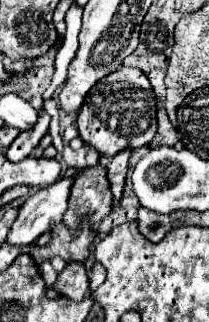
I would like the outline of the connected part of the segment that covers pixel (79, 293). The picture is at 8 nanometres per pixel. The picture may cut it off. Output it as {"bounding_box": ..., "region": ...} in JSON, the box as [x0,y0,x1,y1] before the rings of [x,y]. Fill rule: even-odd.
{"bounding_box":[52,263,90,301],"region":[[[80,263],[66,265],[66,269],[58,275],[52,289],[56,289],[60,295],[64,295],[72,301],[86,299],[90,295],[88,293],[90,289],[88,289],[88,275],[86,275],[84,265],[80,265]]]}

